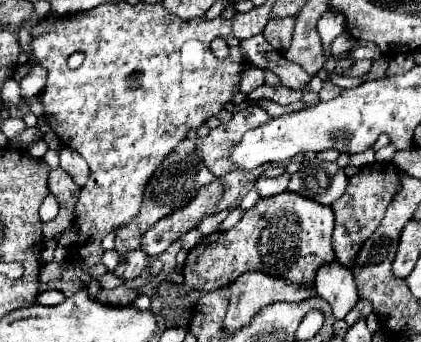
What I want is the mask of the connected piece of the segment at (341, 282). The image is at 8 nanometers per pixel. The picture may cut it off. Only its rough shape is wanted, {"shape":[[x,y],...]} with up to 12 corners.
{"shape":[[333,260],[315,276],[317,294],[345,318],[357,304],[351,270]]}

